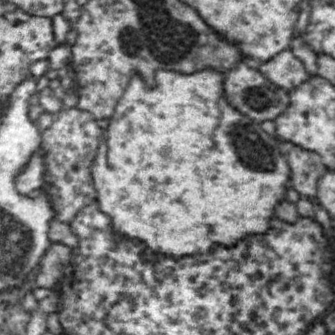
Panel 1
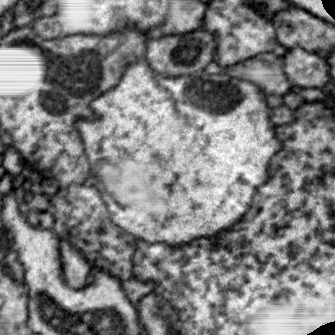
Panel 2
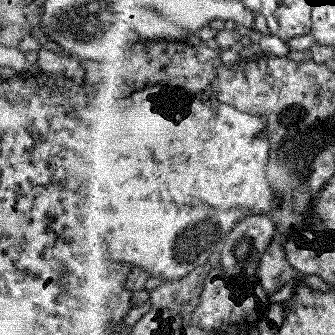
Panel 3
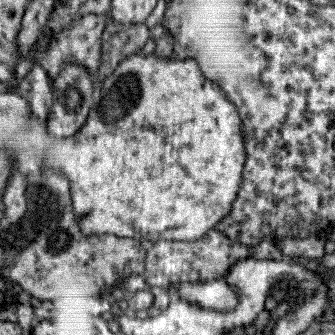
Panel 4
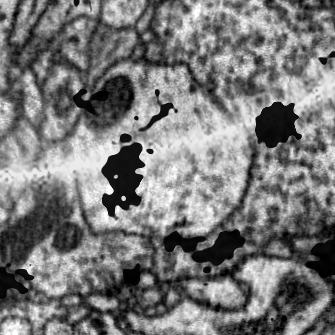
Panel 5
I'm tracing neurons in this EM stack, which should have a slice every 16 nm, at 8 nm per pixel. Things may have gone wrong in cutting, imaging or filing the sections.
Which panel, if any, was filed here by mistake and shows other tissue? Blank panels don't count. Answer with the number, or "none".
none

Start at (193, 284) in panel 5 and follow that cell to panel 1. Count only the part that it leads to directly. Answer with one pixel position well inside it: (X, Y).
(31, 177)

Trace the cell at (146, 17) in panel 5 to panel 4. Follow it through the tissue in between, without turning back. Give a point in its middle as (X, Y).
(154, 20)

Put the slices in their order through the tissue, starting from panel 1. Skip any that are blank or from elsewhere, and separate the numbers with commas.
1, 2, 3, 4, 5

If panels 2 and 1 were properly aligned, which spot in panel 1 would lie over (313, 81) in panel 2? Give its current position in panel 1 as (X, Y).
(332, 207)

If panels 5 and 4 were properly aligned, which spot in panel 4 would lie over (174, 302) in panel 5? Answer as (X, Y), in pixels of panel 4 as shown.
(165, 305)

